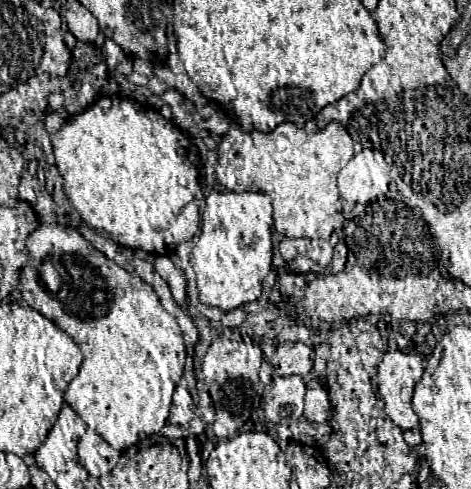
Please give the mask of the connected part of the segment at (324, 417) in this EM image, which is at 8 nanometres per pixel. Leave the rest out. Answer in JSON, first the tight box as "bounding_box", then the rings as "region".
{"bounding_box":[304,387,331,423],"region":[[[324,387],[308,389],[304,399],[304,417],[310,423],[326,423],[331,417],[328,393]]]}

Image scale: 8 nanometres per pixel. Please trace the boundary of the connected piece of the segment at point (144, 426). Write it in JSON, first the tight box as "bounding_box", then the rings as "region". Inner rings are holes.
{"bounding_box":[18,223,186,451],"region":[[[42,223],[28,235],[28,239],[24,239],[24,247],[30,263],[20,269],[18,281],[22,299],[30,309],[54,321],[76,341],[78,347],[82,347],[82,365],[78,375],[64,391],[64,401],[110,447],[116,447],[116,451],[124,451],[136,439],[160,431],[160,427],[168,419],[172,393],[182,379],[186,357],[182,333],[178,329],[176,319],[160,307],[150,285],[146,285],[140,277],[132,277],[104,253],[96,251],[96,247],[86,243],[86,239],[72,227],[62,227],[58,223]],[[44,259],[52,259],[56,271],[60,273],[58,291],[48,291],[38,275],[38,265]]]}

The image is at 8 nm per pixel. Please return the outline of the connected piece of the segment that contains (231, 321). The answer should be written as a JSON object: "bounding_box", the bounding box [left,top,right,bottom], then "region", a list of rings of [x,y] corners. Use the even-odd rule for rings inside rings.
{"bounding_box":[220,309,242,327],"region":[[[230,309],[230,311],[226,311],[226,313],[222,313],[220,315],[220,321],[224,323],[224,325],[228,325],[228,327],[238,327],[240,323],[242,323],[242,309]]]}

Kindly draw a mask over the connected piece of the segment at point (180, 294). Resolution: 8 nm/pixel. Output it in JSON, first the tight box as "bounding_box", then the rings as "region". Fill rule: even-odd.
{"bounding_box":[154,255,186,305],"region":[[[166,255],[158,257],[158,259],[154,261],[154,269],[156,269],[156,273],[168,283],[174,301],[180,303],[180,305],[184,305],[184,301],[186,301],[186,281],[184,281],[182,271],[172,263],[172,259],[166,257]]]}

